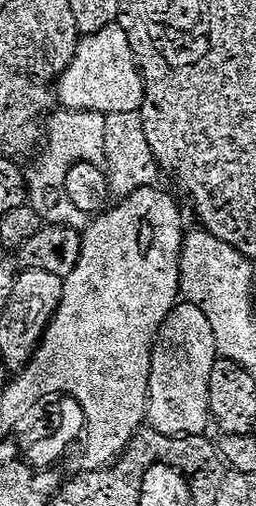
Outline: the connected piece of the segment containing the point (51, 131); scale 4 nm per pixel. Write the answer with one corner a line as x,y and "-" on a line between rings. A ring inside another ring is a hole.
65,108
53,111
46,120
44,134
46,130
46,146
40,156
40,160
32,175
28,180
28,198
31,206
37,211
45,211
52,190
61,187
68,176
68,172
77,162
92,162
101,165
105,161
105,131
107,128
106,115
97,110
68,110

